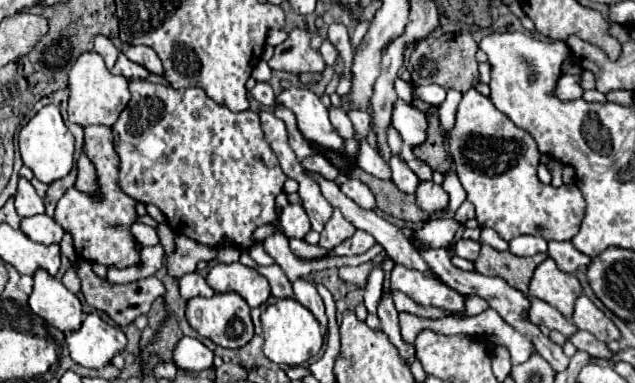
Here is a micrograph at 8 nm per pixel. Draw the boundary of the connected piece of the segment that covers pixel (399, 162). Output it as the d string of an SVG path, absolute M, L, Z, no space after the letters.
M392 156L390 170L392 170L392 182L398 186L398 190L402 190L404 194L416 192L416 186L420 180L414 176L414 172L410 172L410 168L406 168L406 162L402 158Z

